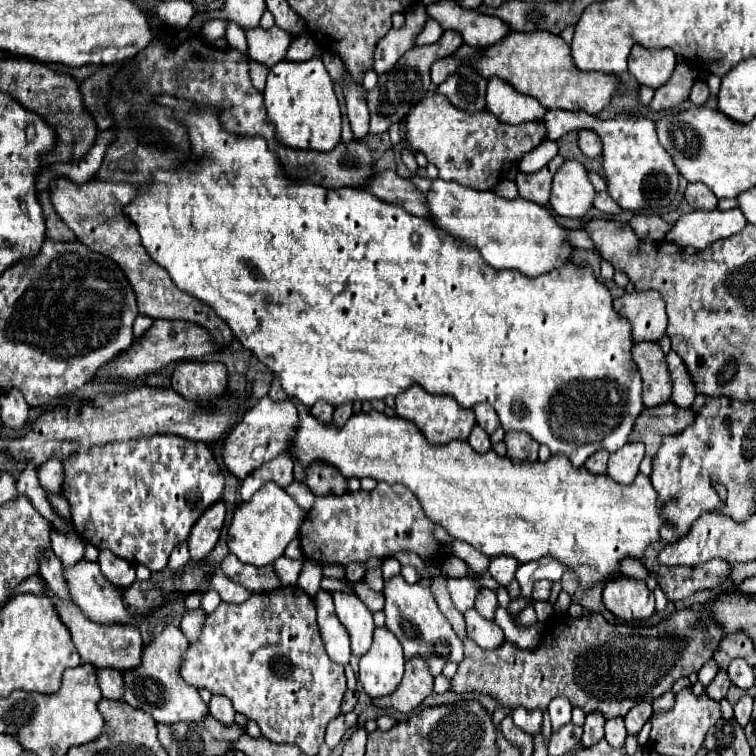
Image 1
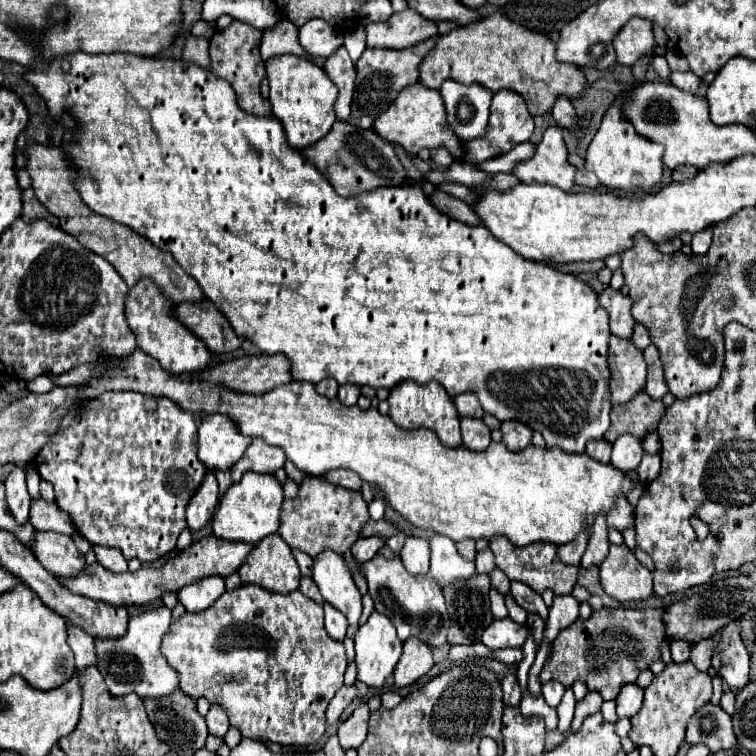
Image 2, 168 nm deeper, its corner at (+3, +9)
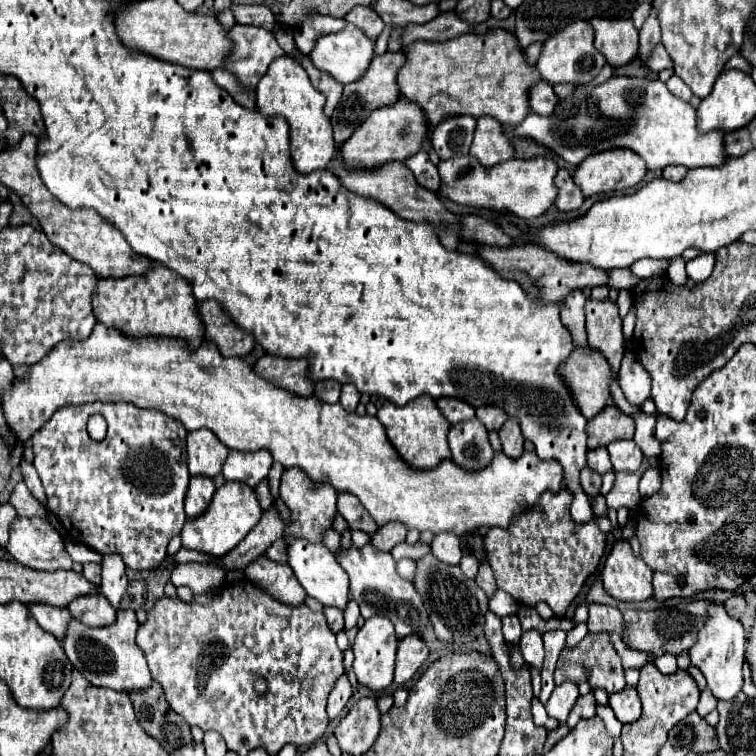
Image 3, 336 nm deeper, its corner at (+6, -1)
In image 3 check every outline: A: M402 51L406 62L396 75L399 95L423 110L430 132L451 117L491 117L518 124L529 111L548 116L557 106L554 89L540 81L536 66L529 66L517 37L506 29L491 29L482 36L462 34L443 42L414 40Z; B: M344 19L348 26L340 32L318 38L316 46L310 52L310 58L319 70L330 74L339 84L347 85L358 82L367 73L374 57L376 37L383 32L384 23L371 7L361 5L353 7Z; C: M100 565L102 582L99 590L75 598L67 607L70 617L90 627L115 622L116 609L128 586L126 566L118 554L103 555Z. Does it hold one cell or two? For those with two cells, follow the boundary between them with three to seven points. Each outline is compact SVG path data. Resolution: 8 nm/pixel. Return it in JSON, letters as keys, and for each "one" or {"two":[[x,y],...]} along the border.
{"A":{"two":[[539,81],[536,80],[528,88],[528,105],[531,110]]},"B":{"two":[[348,23],[356,25],[366,35],[375,39]]},"C":{"two":[[98,590],[106,599],[116,608]]}}

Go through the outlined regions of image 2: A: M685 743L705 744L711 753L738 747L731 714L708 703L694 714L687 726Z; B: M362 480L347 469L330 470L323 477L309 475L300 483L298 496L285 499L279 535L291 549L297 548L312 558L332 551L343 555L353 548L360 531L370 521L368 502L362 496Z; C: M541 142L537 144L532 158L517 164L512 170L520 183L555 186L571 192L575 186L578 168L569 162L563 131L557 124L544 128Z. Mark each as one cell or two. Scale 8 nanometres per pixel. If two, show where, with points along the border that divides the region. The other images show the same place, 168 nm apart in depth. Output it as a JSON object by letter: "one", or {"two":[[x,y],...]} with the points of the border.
{"A":"one","B":{"two":[[322,479],[326,479],[336,485],[359,490]]},"C":"one"}

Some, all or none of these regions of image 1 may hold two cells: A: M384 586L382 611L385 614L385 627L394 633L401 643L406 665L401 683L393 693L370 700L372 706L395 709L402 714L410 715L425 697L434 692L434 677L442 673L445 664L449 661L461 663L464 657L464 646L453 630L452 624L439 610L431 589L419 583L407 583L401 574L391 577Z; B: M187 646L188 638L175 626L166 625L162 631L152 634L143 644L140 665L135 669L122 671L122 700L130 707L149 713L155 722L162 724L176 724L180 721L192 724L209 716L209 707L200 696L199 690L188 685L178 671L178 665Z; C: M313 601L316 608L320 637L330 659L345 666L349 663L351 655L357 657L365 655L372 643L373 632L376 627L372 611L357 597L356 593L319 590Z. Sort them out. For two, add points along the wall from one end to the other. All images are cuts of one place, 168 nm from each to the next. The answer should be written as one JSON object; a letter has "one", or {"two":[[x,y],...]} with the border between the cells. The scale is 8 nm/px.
{"A":{"two":[[406,659],[414,655],[421,655],[428,664],[429,671],[434,676]]},"B":"one","C":{"two":[[331,592],[334,611],[348,633],[349,648],[352,654]]}}

